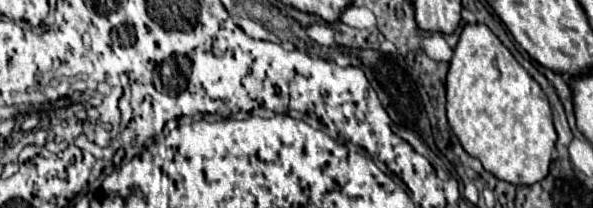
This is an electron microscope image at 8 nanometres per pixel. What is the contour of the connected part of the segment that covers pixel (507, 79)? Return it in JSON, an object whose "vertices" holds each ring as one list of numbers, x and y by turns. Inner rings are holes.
{"vertices":[[465,24,447,72,447,120,467,154,511,184,541,182,549,172,557,134,539,84,485,24]]}

